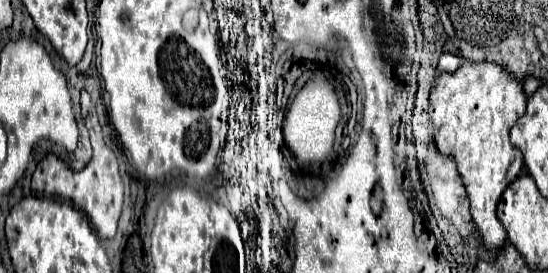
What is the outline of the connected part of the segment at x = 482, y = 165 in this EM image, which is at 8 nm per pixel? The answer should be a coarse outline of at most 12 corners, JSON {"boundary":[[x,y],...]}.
{"boundary":[[464,61],[430,93],[434,141],[458,161],[488,249],[522,169],[520,79]]}

